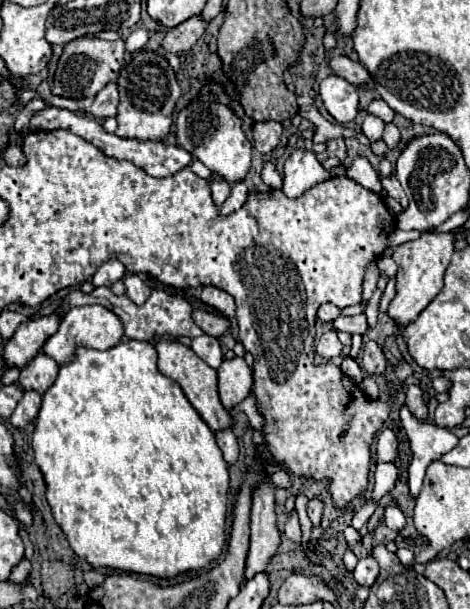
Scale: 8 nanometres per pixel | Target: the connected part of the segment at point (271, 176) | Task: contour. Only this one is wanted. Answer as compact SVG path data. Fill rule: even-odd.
M265 162L263 164L263 170L261 170L261 178L267 186L273 186L273 188L281 188L283 186L283 180L279 176L279 172L275 170L275 164L273 162Z

